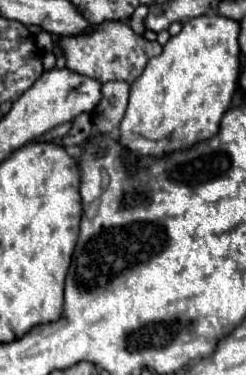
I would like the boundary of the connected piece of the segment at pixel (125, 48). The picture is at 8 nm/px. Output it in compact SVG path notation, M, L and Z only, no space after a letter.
M105 21L93 33L79 37L61 37L61 49L67 57L67 67L75 73L97 79L99 83L107 81L125 81L133 83L145 69L147 61L161 53L161 45L157 41L147 41L131 31L131 27L123 21Z

